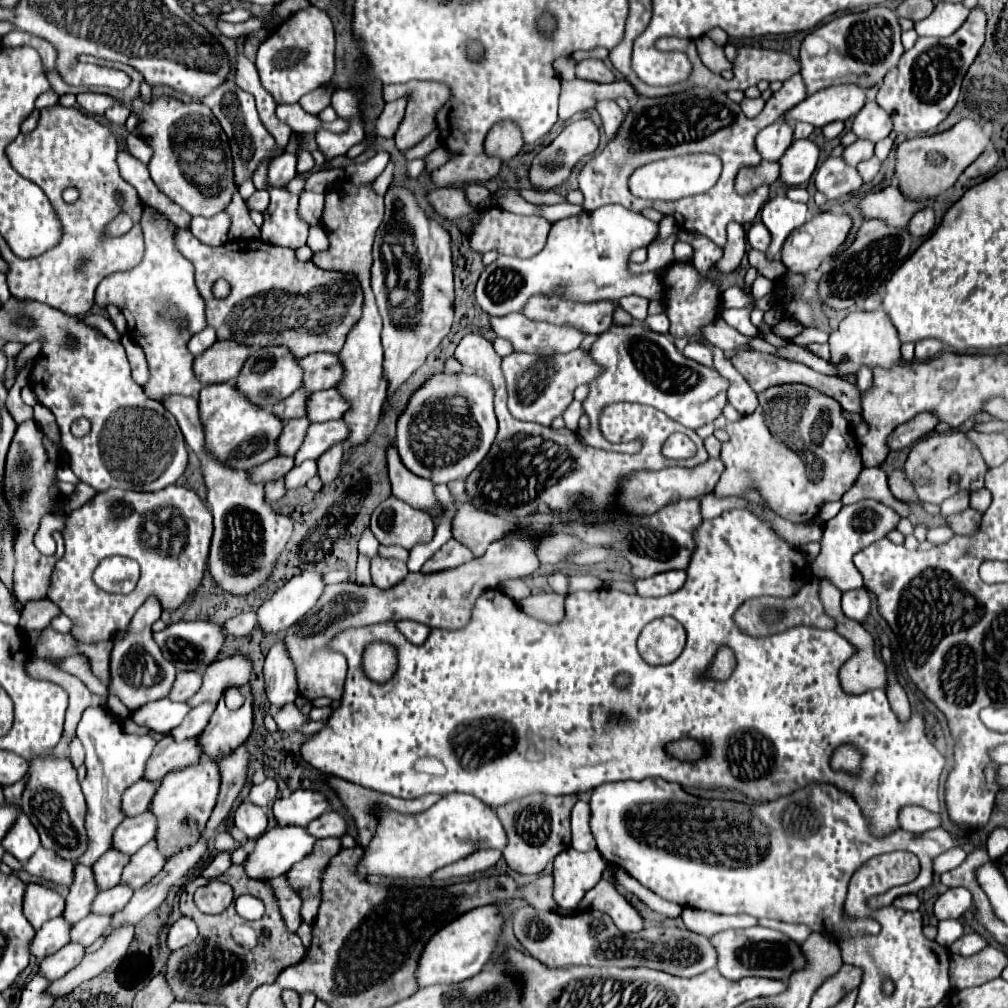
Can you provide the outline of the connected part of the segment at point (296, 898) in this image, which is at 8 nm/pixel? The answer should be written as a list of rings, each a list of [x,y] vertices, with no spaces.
[[[285,875],[267,879],[267,883],[271,883],[271,887],[275,887],[275,895],[279,899],[279,907],[283,911],[289,931],[297,931],[297,927],[301,925],[301,905],[303,905],[301,895],[287,883]]]

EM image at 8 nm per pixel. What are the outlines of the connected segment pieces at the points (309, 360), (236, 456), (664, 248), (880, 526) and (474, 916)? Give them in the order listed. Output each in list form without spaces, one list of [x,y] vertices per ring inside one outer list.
[[[311,353],[301,363],[305,369],[303,387],[313,393],[337,387],[343,379],[343,365],[337,353]]]
[[[211,383],[205,385],[199,395],[199,413],[207,427],[207,447],[219,455],[225,463],[239,469],[253,469],[279,455],[279,435],[283,421],[271,411],[263,411],[243,395],[235,383]]]
[[[677,235],[669,237],[667,241],[653,241],[647,247],[649,249],[647,261],[643,261],[643,263],[629,263],[629,271],[633,275],[643,275],[643,273],[659,271],[661,267],[671,263],[671,259],[673,259],[673,243],[675,241],[677,241]]]
[[[863,499],[853,505],[843,507],[837,517],[833,517],[824,525],[821,553],[817,555],[817,559],[813,563],[815,575],[819,579],[831,581],[839,591],[851,591],[851,589],[863,587],[863,577],[851,561],[853,555],[857,551],[861,551],[863,547],[869,547],[871,543],[887,537],[891,531],[897,529],[899,521],[901,521],[899,513],[895,513],[891,507],[887,507],[879,501],[873,501],[873,499]]]
[[[497,905],[477,907],[467,915],[461,915],[451,925],[443,927],[431,943],[427,943],[427,951],[423,951],[423,959],[419,959],[419,985],[435,985],[435,983],[459,983],[467,977],[477,975],[485,963],[491,959],[499,939],[503,933],[503,915]]]

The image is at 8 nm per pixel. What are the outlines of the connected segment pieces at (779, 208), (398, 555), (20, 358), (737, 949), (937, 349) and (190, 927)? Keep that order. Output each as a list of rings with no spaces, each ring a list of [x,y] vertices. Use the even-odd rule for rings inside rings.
[[[787,197],[769,199],[761,209],[761,221],[773,237],[771,251],[767,251],[767,257],[773,259],[781,251],[789,233],[801,227],[803,223],[807,223],[807,205],[795,203]]]
[[[381,545],[381,557],[393,557],[393,559],[399,559],[399,561],[407,561],[409,551],[401,549],[401,547],[383,547]]]
[[[33,341],[33,343],[25,345],[25,349],[17,355],[17,371],[25,365],[27,359],[31,359],[31,357],[35,357],[35,355],[41,353],[41,345],[43,345],[43,341]]]
[[[755,925],[749,929],[721,931],[711,937],[711,943],[719,951],[719,971],[731,981],[751,977],[751,975],[789,981],[789,977],[793,973],[807,967],[807,959],[803,957],[803,949],[797,941],[789,939],[781,931],[773,931],[773,929],[767,929],[761,925]],[[781,953],[783,953],[783,957],[781,957]]]
[[[923,339],[915,343],[915,361],[929,361],[943,353],[943,343],[937,339]]]
[[[181,917],[179,921],[175,921],[171,925],[169,935],[167,935],[167,945],[171,951],[175,951],[175,949],[181,949],[181,947],[193,943],[197,937],[199,937],[197,923],[189,917]]]

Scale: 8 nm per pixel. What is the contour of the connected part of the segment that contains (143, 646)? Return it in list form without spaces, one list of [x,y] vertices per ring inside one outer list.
[[[151,597],[141,605],[131,621],[131,629],[127,639],[115,643],[111,653],[111,687],[109,691],[115,693],[129,711],[141,709],[149,701],[157,701],[169,695],[177,669],[167,659],[163,659],[157,643],[151,639],[151,625],[161,617],[161,603],[157,597]]]

